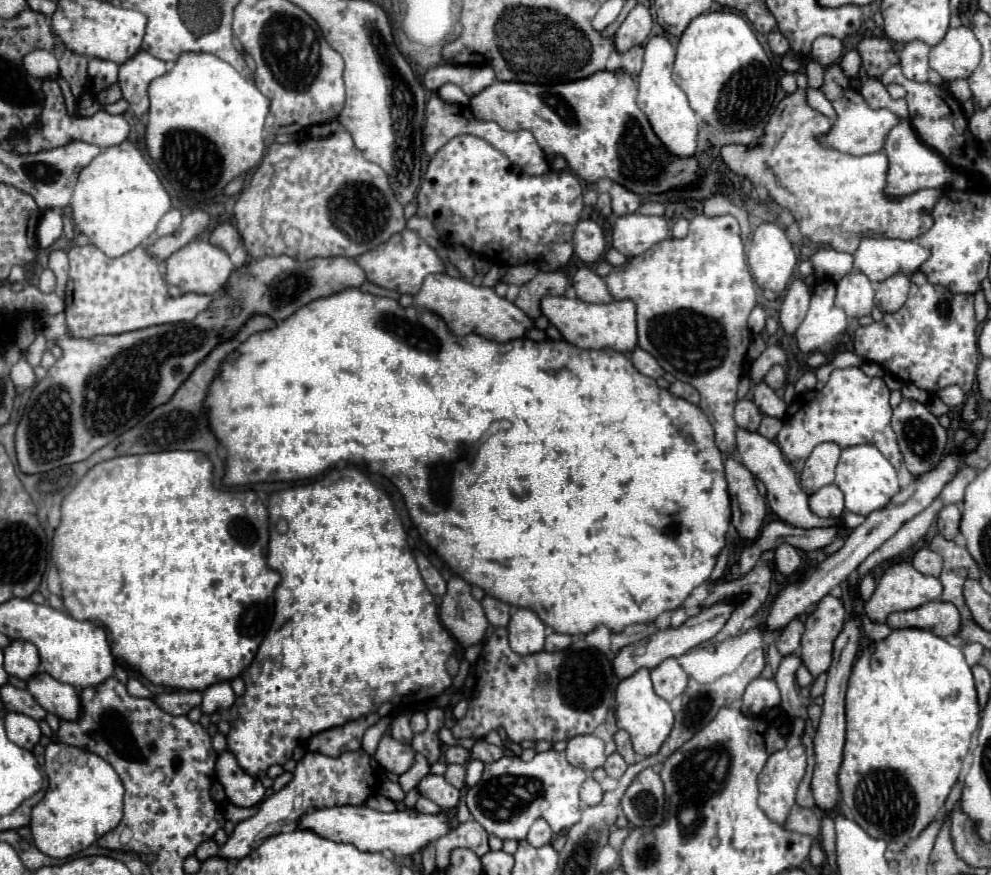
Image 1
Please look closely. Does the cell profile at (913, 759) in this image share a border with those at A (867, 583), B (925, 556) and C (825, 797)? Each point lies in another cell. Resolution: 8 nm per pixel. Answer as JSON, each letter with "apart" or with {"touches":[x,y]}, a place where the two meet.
{"A":"apart","B":"apart","C":{"touches":[852,668]}}

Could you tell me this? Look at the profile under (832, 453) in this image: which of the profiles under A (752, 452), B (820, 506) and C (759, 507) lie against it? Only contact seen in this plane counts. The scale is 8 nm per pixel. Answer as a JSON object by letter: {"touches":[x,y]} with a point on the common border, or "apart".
{"A":{"touches":[800,484]},"B":{"touches":[820,488]},"C":"apart"}

